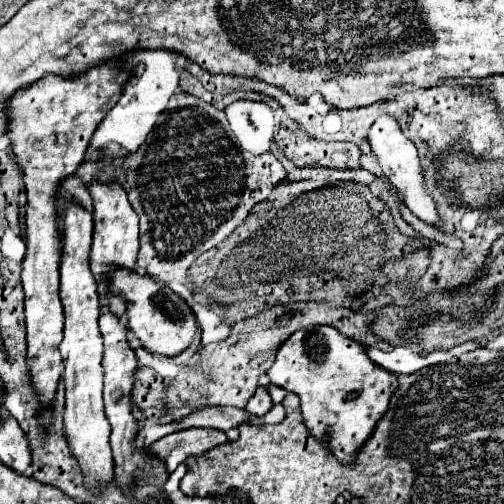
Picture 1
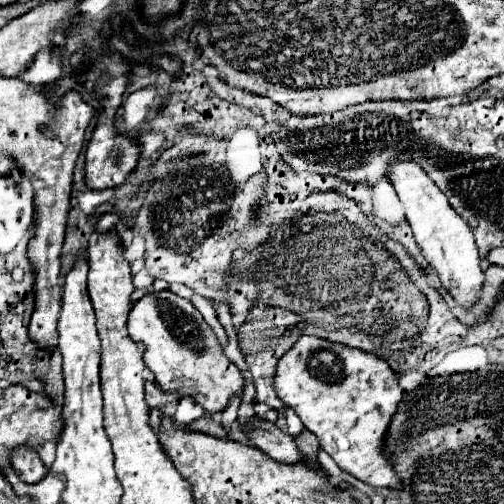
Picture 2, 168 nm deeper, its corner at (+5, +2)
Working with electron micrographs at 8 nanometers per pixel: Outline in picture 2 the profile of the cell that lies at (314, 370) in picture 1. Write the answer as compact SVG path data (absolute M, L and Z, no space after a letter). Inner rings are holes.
M303 335L279 359L279 365L275 369L275 391L279 399L301 417L303 425L317 435L321 449L327 451L343 471L377 489L399 489L401 481L395 475L387 457L383 457L383 435L405 391L399 387L393 369L381 357L355 347L347 347L343 343L333 343L329 339Z

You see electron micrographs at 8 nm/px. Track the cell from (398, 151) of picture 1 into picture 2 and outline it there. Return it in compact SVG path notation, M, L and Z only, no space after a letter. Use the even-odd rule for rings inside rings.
M389 161L389 181L397 191L401 205L405 207L407 221L413 229L413 237L421 247L427 261L439 273L441 283L449 293L465 307L473 305L483 285L483 269L477 245L469 225L455 213L441 189L423 173L423 167L415 161Z

